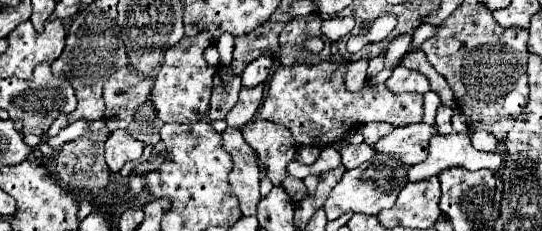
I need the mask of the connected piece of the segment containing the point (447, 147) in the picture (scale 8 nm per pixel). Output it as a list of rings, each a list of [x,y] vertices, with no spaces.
[[[453,132],[452,138],[434,134],[430,140],[428,158],[420,164],[410,166],[406,178],[408,182],[420,182],[456,166],[466,170],[488,168],[492,172],[500,172],[504,168],[504,156],[498,152],[476,150],[471,144],[469,132]]]

